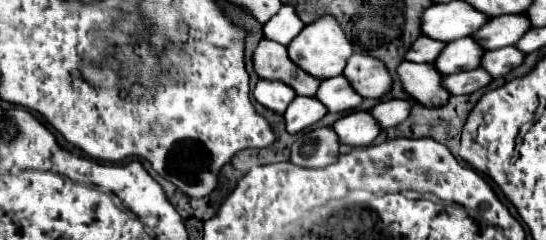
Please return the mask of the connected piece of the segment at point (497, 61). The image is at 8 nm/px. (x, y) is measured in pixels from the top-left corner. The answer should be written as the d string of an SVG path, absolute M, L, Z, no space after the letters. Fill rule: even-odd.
M505 46L485 52L481 68L485 68L493 78L501 78L519 64L523 64L523 60L525 60L525 52L521 52L517 46Z

